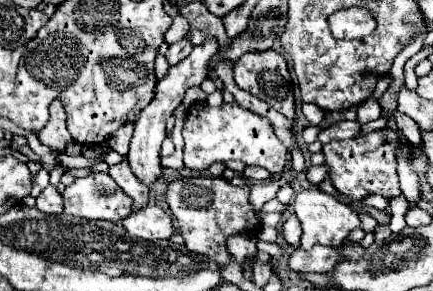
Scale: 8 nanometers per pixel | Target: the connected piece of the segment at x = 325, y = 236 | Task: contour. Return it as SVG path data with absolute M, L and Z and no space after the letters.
M308 189L308 191L298 193L292 201L292 207L302 225L300 247L306 251L314 245L326 245L326 247L340 245L348 237L350 231L360 227L360 217L354 209L350 209L346 203L340 203L336 197L332 197L320 189Z

